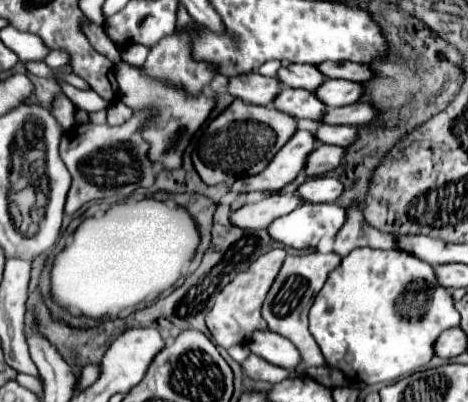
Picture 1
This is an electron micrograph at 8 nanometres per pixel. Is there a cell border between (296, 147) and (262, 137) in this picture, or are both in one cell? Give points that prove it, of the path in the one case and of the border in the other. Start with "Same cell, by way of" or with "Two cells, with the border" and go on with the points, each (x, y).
Two cells, with the border (230, 186), (241, 178), (253, 177), (263, 172), (267, 168), (268, 163), (279, 153), (279, 150), (291, 138), (294, 138), (298, 130)

